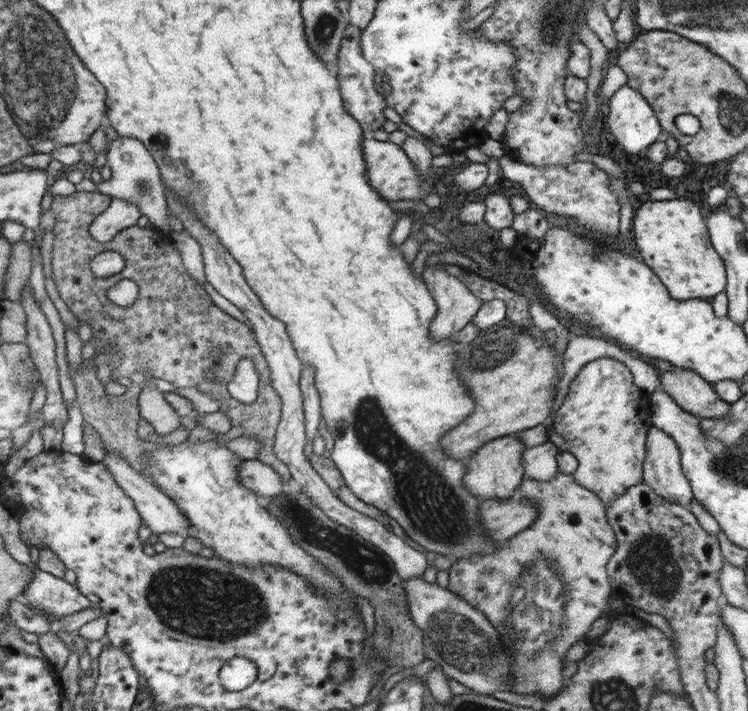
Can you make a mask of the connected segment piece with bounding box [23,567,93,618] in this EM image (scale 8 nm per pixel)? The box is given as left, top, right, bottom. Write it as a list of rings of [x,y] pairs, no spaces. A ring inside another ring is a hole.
[[[34,568],[33,580],[24,590],[27,602],[45,609],[54,617],[63,618],[92,608],[93,602],[79,589],[77,583],[69,584],[49,572]]]

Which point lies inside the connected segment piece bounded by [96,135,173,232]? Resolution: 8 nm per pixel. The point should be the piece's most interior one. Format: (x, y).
(136, 178)

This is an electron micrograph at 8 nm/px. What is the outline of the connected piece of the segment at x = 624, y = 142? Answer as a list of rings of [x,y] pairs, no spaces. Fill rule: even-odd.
[[[627,84],[619,86],[608,98],[606,125],[625,152],[637,154],[661,134],[657,118],[647,102]]]

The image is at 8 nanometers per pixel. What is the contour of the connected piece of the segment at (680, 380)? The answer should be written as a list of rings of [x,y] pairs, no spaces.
[[[673,366],[673,371],[665,371],[659,373],[660,386],[669,396],[671,396],[683,409],[690,412],[693,416],[700,418],[723,418],[730,412],[731,405],[725,404],[714,391],[712,383],[703,380],[695,372],[691,372],[688,368],[679,368]]]

